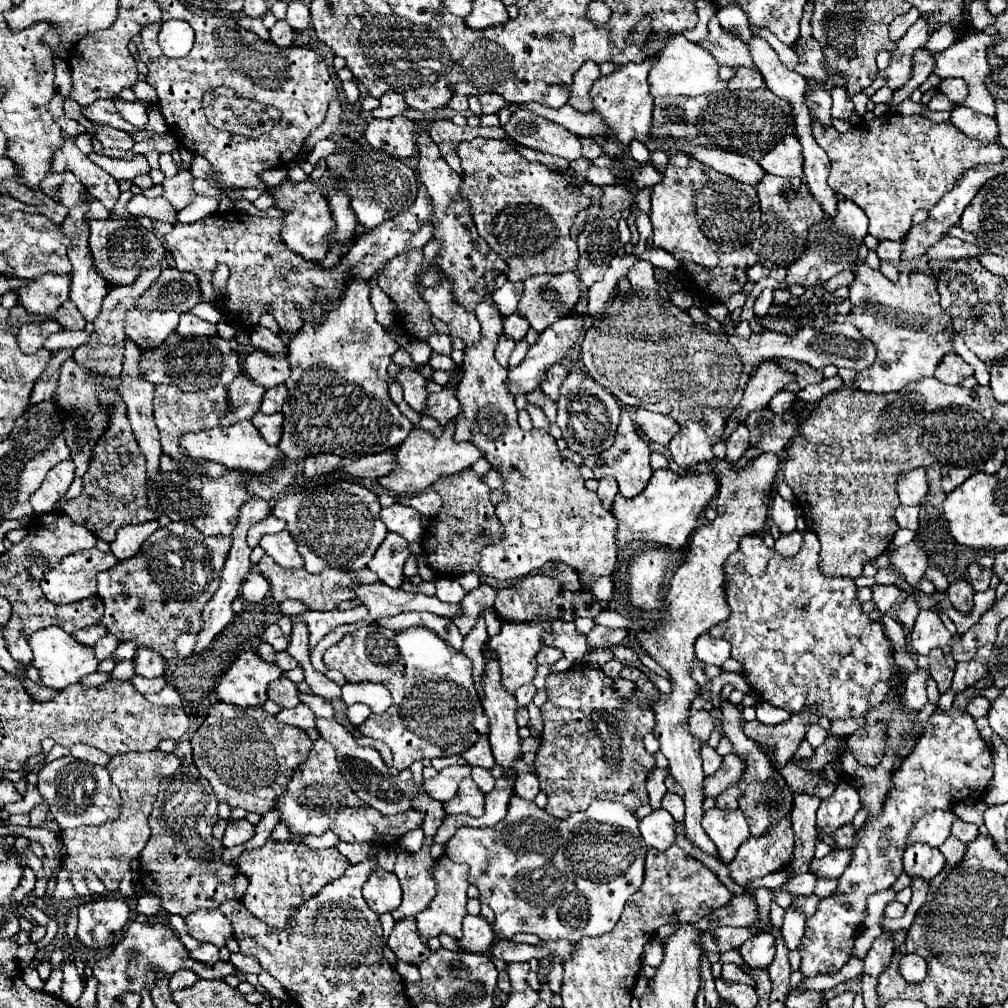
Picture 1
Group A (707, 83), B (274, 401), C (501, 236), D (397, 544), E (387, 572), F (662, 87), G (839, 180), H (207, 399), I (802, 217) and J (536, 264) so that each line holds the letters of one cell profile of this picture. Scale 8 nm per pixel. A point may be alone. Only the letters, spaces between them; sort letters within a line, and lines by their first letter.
A F
B
C J
D E
G
H
I

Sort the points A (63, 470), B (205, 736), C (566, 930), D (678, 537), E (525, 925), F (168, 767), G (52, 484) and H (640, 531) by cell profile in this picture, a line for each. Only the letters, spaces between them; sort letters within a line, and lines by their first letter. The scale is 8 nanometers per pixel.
A G
B
C E
D H
F

